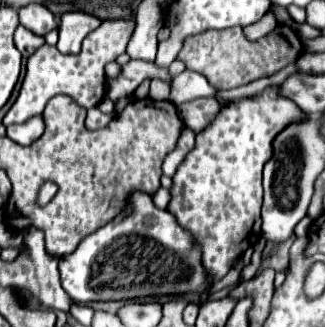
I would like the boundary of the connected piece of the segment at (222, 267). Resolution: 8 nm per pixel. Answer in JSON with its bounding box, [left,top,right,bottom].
[168,87,306,279]

